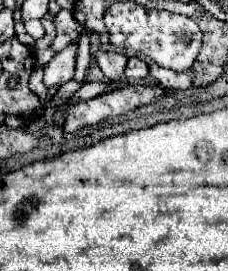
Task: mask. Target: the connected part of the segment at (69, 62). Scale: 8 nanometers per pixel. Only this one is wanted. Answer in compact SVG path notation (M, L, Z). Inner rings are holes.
M69 44L63 52L55 54L45 66L45 74L43 74L43 82L47 88L53 86L61 86L65 82L69 82L75 74L75 56L77 56L77 44Z

